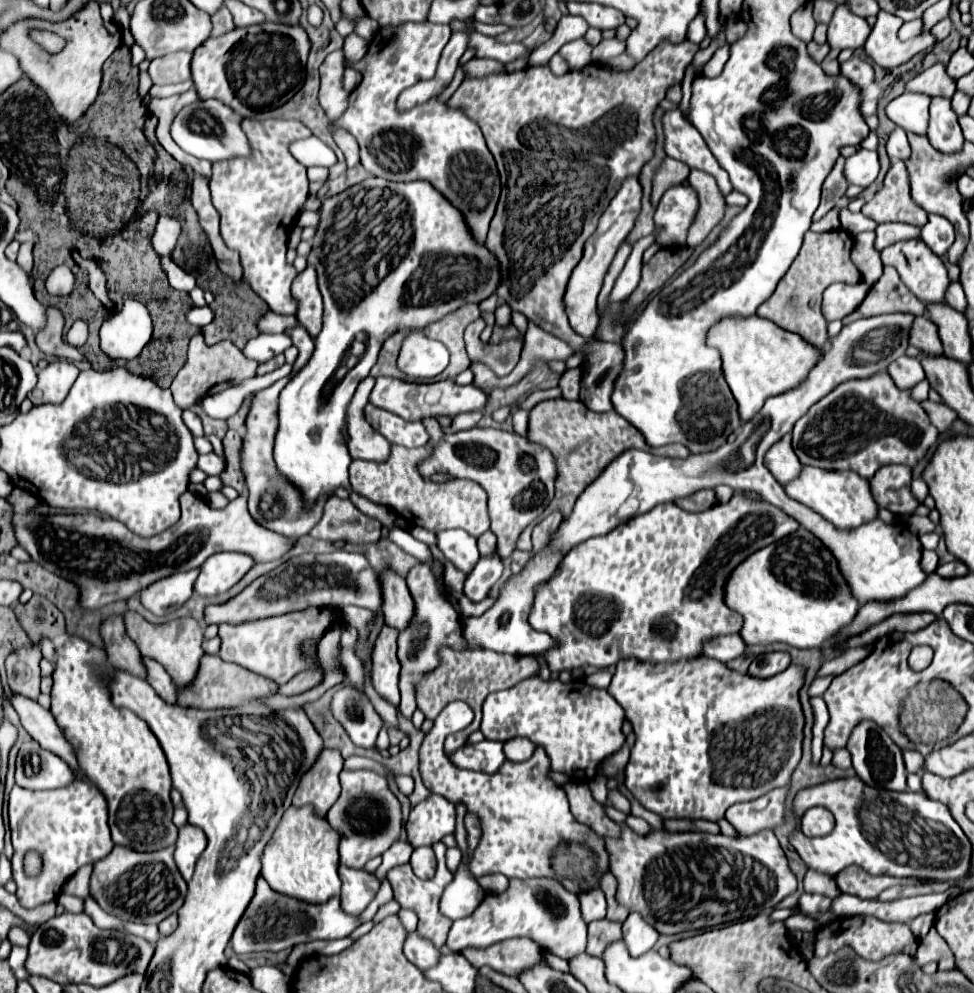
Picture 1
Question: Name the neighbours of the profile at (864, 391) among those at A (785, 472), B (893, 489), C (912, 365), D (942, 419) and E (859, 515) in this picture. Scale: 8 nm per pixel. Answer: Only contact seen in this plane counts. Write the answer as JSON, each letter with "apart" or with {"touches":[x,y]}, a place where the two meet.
{"A":{"touches":[794,451]},"B":{"touches":[888,465]},"C":{"touches":[895,383]},"D":{"touches":[929,419]},"E":{"touches":[837,469]}}

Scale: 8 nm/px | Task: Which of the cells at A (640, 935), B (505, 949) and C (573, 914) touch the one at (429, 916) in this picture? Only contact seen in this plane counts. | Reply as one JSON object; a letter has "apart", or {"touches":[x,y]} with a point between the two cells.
{"A":"apart","B":"apart","C":{"touches":[447,935]}}

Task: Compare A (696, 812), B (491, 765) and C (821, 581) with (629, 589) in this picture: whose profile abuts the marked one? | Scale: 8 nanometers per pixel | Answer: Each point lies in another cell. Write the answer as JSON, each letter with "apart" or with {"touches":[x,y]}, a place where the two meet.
{"A":{"touches":[658,661]},"B":"apart","C":{"touches":[738,565]}}

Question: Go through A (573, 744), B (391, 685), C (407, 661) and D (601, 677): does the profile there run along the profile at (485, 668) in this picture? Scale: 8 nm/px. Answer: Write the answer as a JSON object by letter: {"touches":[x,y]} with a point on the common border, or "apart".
{"A":{"touches":[498,691]},"B":"apart","C":{"touches":[435,668]},"D":"apart"}

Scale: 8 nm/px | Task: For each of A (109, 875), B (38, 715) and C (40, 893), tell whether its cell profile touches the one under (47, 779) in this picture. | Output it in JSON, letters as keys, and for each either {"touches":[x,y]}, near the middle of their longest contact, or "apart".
{"A":"apart","B":{"touches":[55,755]},"C":{"touches":[46,789]}}

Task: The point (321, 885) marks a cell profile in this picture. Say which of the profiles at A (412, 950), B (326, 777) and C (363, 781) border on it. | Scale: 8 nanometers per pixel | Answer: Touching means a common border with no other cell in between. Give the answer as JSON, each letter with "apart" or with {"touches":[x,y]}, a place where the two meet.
{"A":"apart","B":{"touches":[312,806]},"C":{"touches":[339,840]}}

